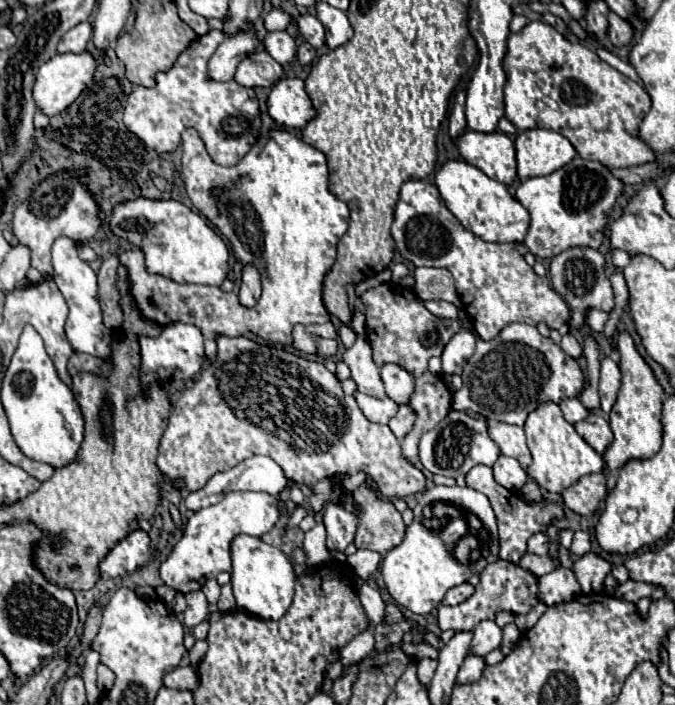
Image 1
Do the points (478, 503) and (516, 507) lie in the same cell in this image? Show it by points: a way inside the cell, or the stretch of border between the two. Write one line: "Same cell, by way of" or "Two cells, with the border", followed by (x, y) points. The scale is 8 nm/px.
Two cells, with the border (466, 486), (472, 487), (475, 491), (480, 491), (490, 501), (491, 509), (495, 512), (498, 525), (500, 558)

